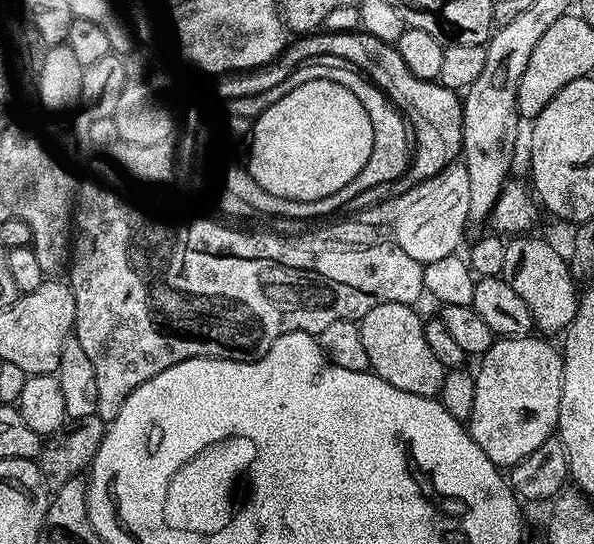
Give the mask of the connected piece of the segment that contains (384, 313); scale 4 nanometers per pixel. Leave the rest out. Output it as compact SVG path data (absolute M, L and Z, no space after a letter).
M395 302L380 304L377 308L372 308L372 312L365 314L358 322L360 340L364 340L364 348L368 351L370 370L384 380L388 380L388 384L392 384L392 388L400 388L404 392L412 392L416 396L425 398L438 398L442 393L442 385L448 371L445 366L440 364L440 360L436 360L432 348L428 348L424 318L421 318L416 311L414 306L405 306Z

